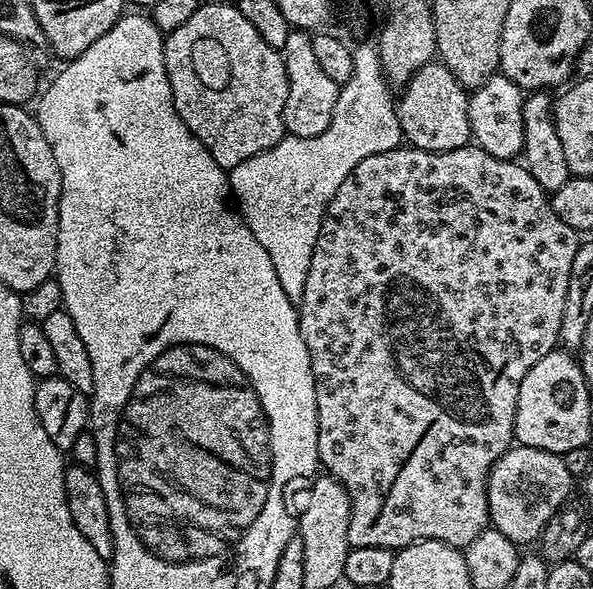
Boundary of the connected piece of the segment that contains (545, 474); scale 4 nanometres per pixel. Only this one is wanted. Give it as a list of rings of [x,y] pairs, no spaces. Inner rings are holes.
[[[514,446],[507,449],[493,463],[487,482],[487,502],[489,503],[489,518],[492,527],[499,529],[511,542],[518,546],[529,544],[540,537],[547,522],[557,511],[566,507],[569,495],[573,492],[575,476],[568,472],[562,457],[556,452],[539,450],[538,448],[522,448]]]

